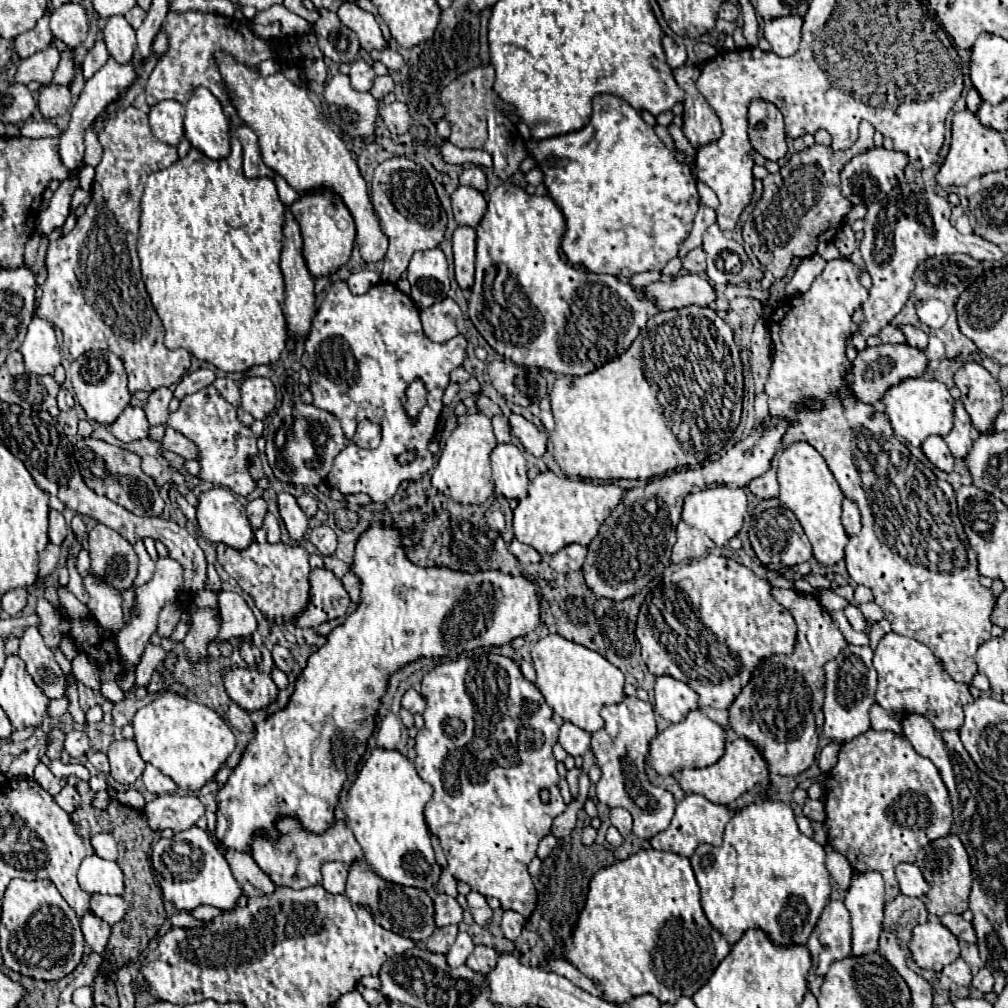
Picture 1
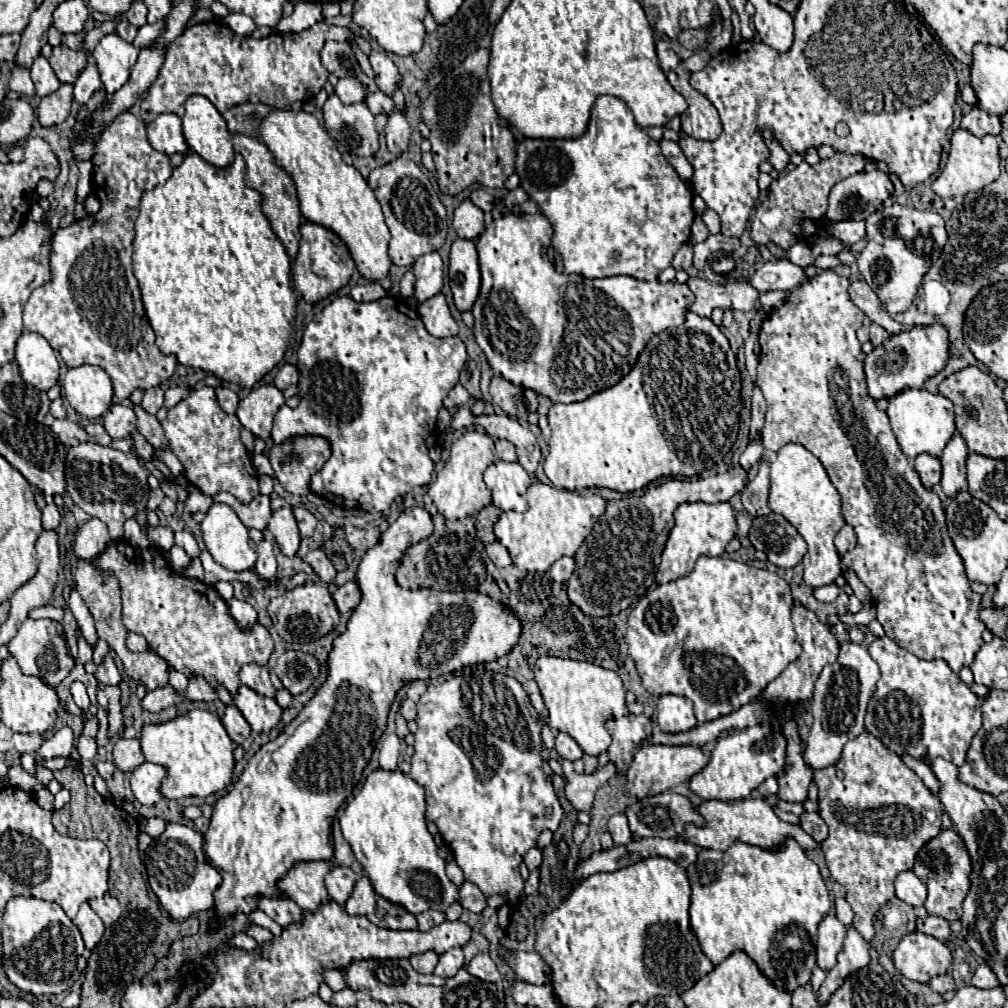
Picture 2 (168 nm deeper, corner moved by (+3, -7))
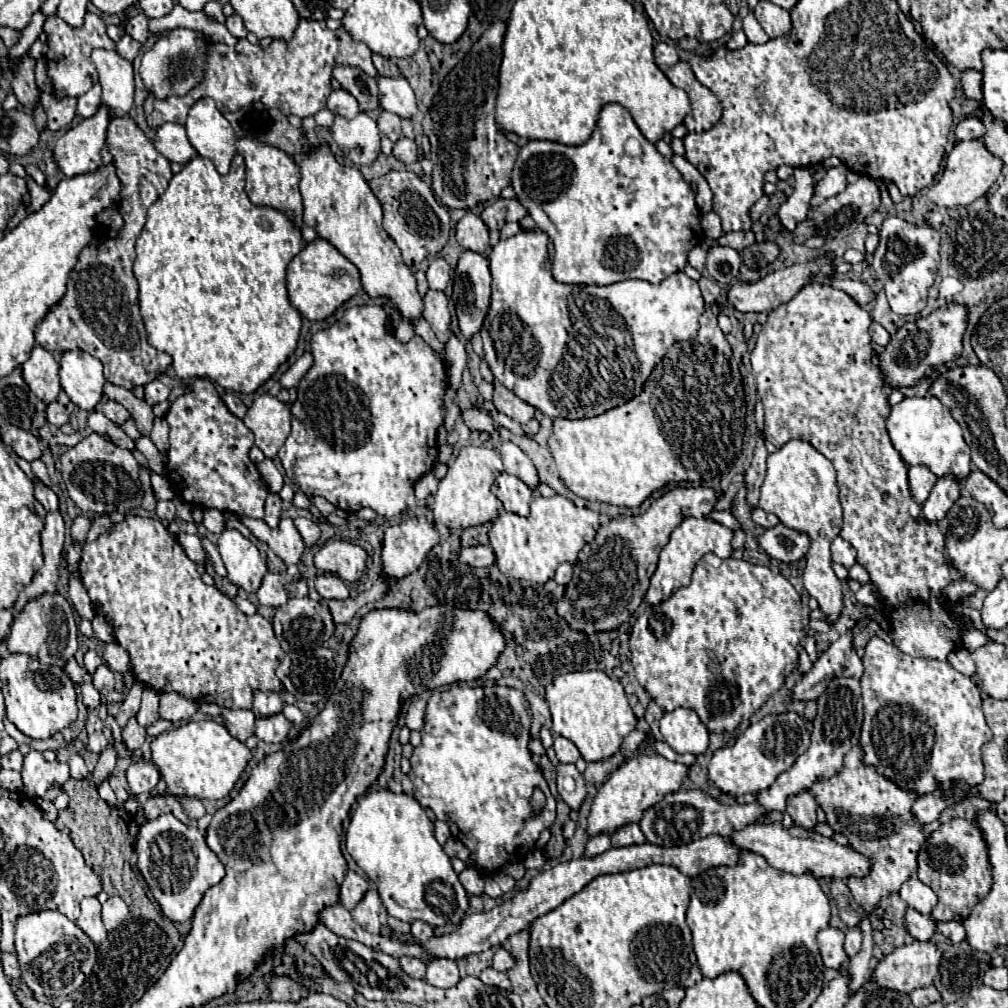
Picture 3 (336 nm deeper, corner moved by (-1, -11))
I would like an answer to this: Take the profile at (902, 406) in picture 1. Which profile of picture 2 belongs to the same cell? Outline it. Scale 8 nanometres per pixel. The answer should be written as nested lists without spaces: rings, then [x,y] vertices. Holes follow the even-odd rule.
[[[905,389],[889,399],[887,415],[891,421],[893,435],[907,457],[917,457],[921,453],[929,453],[933,457],[941,457],[943,447],[955,433],[955,413],[953,403],[943,395],[933,395],[925,389]]]

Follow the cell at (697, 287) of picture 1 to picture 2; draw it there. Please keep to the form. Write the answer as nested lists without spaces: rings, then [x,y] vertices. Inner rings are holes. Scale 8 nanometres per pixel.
[[[695,277],[695,279],[689,279],[685,285],[689,285],[689,289],[695,295],[695,301],[691,303],[689,311],[693,311],[701,317],[711,317],[711,311],[715,307],[749,311],[755,307],[755,301],[759,297],[759,291],[753,289],[747,281],[717,285],[717,283],[709,283],[701,277]]]

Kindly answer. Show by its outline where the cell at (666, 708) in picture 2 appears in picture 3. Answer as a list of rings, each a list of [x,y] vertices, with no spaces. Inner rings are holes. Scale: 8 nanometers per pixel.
[[[675,709],[661,719],[665,743],[675,753],[701,755],[709,747],[709,731],[693,709]]]

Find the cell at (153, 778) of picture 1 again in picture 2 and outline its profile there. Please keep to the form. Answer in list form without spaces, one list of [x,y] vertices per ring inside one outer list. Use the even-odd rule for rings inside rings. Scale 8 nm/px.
[[[143,763],[131,773],[131,789],[141,805],[155,805],[163,799],[161,781],[165,773],[167,771],[161,765],[153,765],[153,763]]]

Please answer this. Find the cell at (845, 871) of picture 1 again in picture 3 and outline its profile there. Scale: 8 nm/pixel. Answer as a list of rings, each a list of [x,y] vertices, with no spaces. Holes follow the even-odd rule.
[[[853,927],[847,931],[847,939],[845,939],[845,951],[849,957],[855,957],[861,949],[861,931],[859,927]]]

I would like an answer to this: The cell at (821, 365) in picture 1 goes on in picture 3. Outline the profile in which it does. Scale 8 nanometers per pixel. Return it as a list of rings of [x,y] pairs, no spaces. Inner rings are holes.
[[[819,283],[805,285],[789,303],[769,313],[751,351],[757,393],[765,409],[765,439],[775,447],[791,439],[805,439],[833,463],[843,507],[843,527],[839,535],[857,549],[857,563],[869,571],[871,581],[879,587],[891,617],[893,643],[907,655],[945,661],[947,655],[961,645],[961,633],[973,625],[955,621],[941,593],[951,581],[959,581],[961,573],[947,567],[943,533],[937,523],[921,519],[921,507],[909,493],[907,465],[889,441],[885,421],[891,413],[887,397],[893,387],[883,381],[883,371],[871,363],[873,347],[867,331],[869,325],[871,315],[855,305],[847,293]]]

